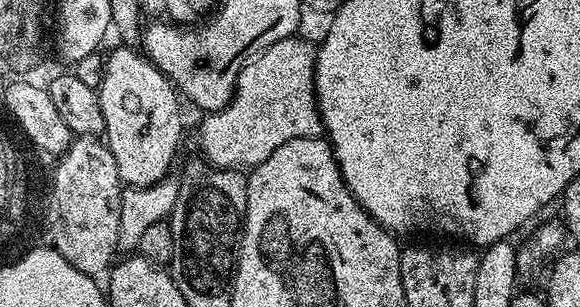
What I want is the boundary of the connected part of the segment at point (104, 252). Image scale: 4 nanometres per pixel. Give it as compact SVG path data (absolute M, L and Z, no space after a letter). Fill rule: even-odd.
M78 137L71 142L70 148L57 160L58 167L52 173L57 181L57 204L55 211L55 229L58 246L55 251L76 265L80 273L102 277L109 272L118 251L118 214L124 194L124 184L116 169L116 157L112 157L109 147L98 137Z

